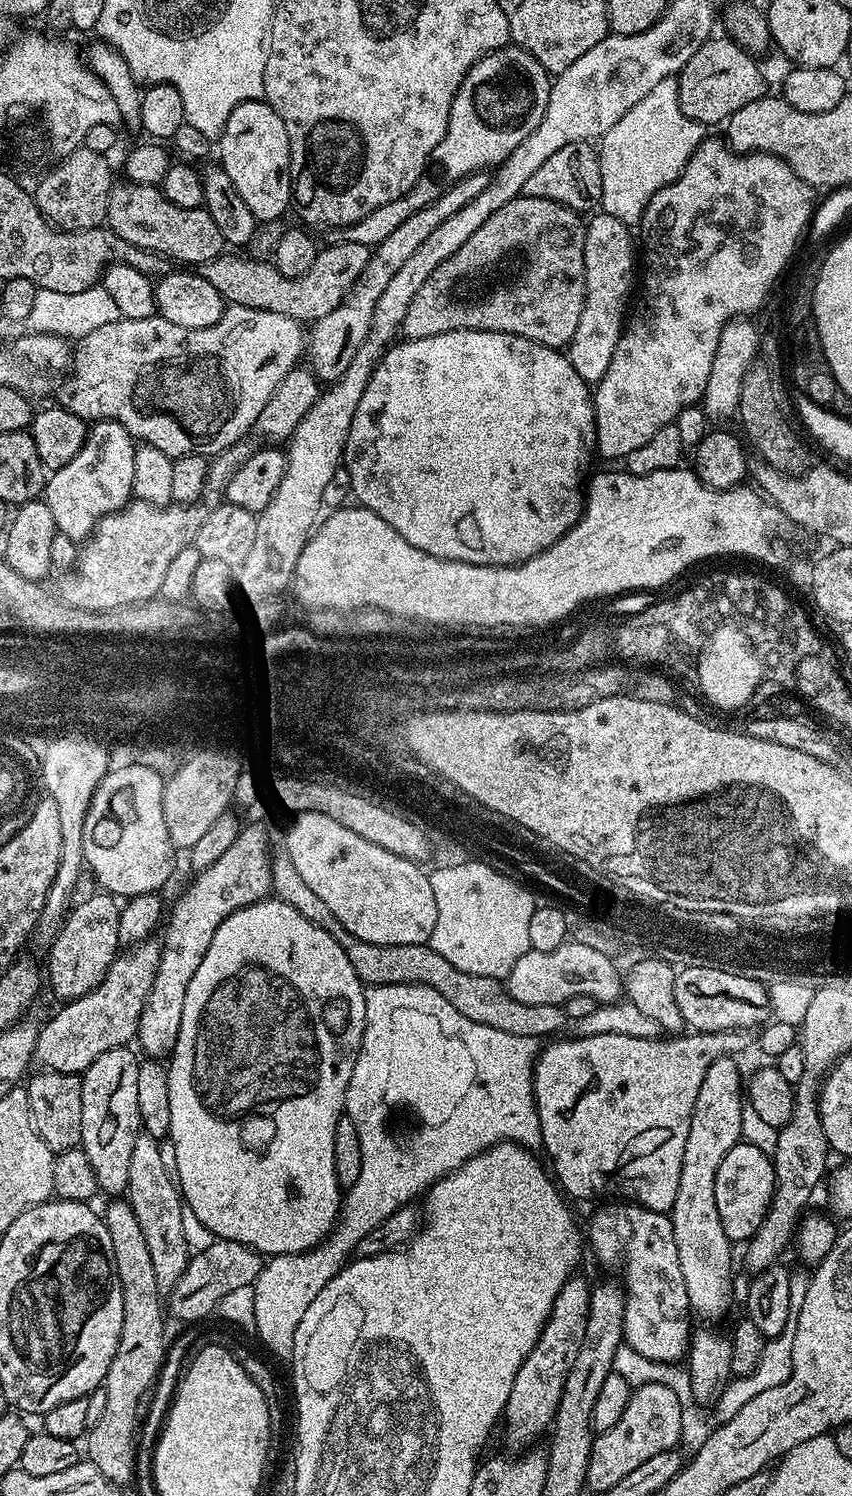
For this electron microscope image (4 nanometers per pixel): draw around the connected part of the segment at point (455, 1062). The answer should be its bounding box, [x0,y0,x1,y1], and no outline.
[254,985,544,1357]

